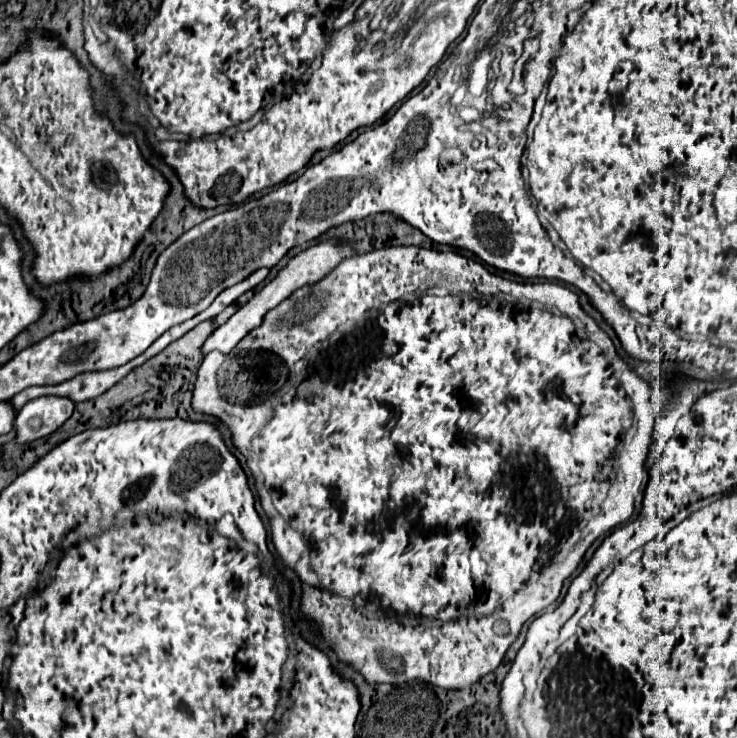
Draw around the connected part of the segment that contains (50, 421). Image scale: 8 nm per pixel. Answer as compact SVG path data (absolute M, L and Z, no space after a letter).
M43 396L31 400L21 412L15 416L17 442L27 444L37 438L53 434L69 416L73 414L75 404L71 400L59 396Z

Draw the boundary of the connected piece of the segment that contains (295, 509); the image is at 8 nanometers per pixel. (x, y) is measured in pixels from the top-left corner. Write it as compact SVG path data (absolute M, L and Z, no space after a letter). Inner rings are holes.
M389 246L389 248L381 248L381 250L373 250L373 252L369 252L369 254L359 254L359 256L357 256L357 258L349 258L349 260L345 260L345 262L341 262L341 264L339 264L339 268L335 268L335 270L333 270L333 272L331 272L331 274L329 274L329 276L325 276L325 280L321 280L321 284L315 284L315 286L313 286L313 288L301 288L301 290L297 290L297 292L295 292L295 294L293 294L293 296L289 296L289 300L285 300L285 304L281 304L281 306L277 306L277 310L273 310L273 312L269 312L269 316L265 316L265 324L261 324L261 328L255 328L255 330L253 330L253 332L249 332L249 336L245 336L245 338L243 338L243 340L241 340L241 342L239 342L239 344L237 344L237 346L235 346L235 348L233 348L233 350L231 350L231 352L229 352L229 354L227 354L227 356L225 356L225 354L223 354L223 352L209 352L209 354L207 354L207 356L205 356L205 360L203 360L203 364L201 364L201 368L199 368L199 378L197 378L197 384L195 384L195 392L193 392L193 398L195 398L195 396L199 396L199 400L201 400L201 408L203 408L203 414L211 414L211 416L215 416L215 418L219 418L219 420L221 420L221 422L223 422L223 424L227 424L227 426L229 426L229 430L231 430L231 434L233 434L233 444L235 444L235 446L237 446L237 448L239 448L239 450L241 450L241 452L243 452L243 454L247 454L247 452L249 452L249 450L251 450L251 458L249 458L249 456L247 456L247 460L249 460L249 466L251 466L251 470L253 470L253 474L255 474L255 480L257 480L257 490L263 490L263 494L273 494L273 504L275 504L275 508L277 508L277 512L279 512L279 514L281 514L281 516L283 516L283 520L285 520L285 522L287 522L287 524L289 524L289 526L291 526L291 528L293 528L293 530L297 530L297 532L299 532L299 534L301 534L301 540L303 540L303 546L305 546L305 548L303 548L303 546L301 546L301 550L295 550L295 552L293 552L293 550L291 550L291 552L289 552L289 550L287 550L287 546L285 546L285 550L283 550L283 546L281 546L281 542L277 542L277 544L279 544L279 546L277 546L277 548L279 548L279 554L281 554L281 558L283 558L283 562L285 562L285 564L287 564L287 566L291 566L291 568L293 568L293 570L295 570L295 572L297 572L297 574L299 574L299 578L301 578L301 586L303 586L303 602L301 602L301 612L303 612L303 614L305 614L305 616L309 616L309 618L313 618L313 620L315 620L315 622L317 622L317 624L321 624L321 632L323 632L323 636L325 636L325 640L327 640L327 642L329 642L329 644L331 644L331 646L333 646L333 650L335 650L335 654L337 654L337 656L339 656L339 660L343 660L343 662L349 662L349 664L353 664L353 666L355 666L355 668L357 668L357 670L359 670L359 672L361 672L361 674L363 674L363 676L365 676L365 680L367 680L367 682L369 682L369 684L403 684L403 682L409 682L409 680L423 680L423 682L427 682L427 684L433 684L433 686L435 686L435 688L445 688L445 690L451 690L451 688L465 688L465 686L471 686L471 684L475 684L475 682L477 682L477 680L479 680L479 678L481 678L481 676L485 676L485 674L489 674L489 672L491 672L491 670L495 670L495 668L497 668L497 666L499 666L499 664L501 664L501 660L503 660L503 656L505 656L505 652L507 652L507 648L509 648L509 646L511 646L511 644L513 644L513 642L515 642L515 640L517 640L517 636L519 636L519 630L521 630L521 628L523 628L523 624L525 624L525 622L527 622L527 620L529 620L529 618L533 618L533 616L535 616L535 614L537 614L537 612L541 612L541 610L545 610L545 608L547 608L547 606L551 606L551 604L553 604L553 602L555 602L555 600L557 600L557 598L559 598L559 592L561 592L561 586L563 586L563 580L565 580L565 578L569 578L569 576L571 576L571 574L573 574L573 572L575 572L575 570L577 570L577 566L579 566L579 562L581 562L581 558L583 558L583 554L585 554L585 550L579 550L579 548L583 548L583 546L589 546L589 544L591 544L591 542L593 542L593 540L595 540L595 538L597 538L597 536L601 536L601 535L603 535L603 534L605 534L605 533L606 533L606 532L607 532L607 531L610 531L610 530L612 530L612 529L613 529L613 528L615 528L615 527L617 527L617 526L618 526L618 525L620 525L620 524L622 524L622 523L620 523L620 516L611 516L611 517L612 517L612 518L613 518L613 521L614 521L614 524L613 524L613 523L612 523L612 527L611 527L611 526L609 526L609 525L608 525L608 521L610 521L610 519L605 519L605 521L607 521L607 524L604 524L604 522L601 522L601 523L600 523L600 524L599 524L599 525L603 525L603 527L600 527L600 528L603 528L603 531L605 531L605 532L604 532L604 533L600 533L600 531L599 531L599 534L598 534L598 533L597 533L597 534L591 534L591 530L589 530L589 534L587 534L587 532L585 532L585 534L583 534L583 532L581 532L581 540L577 540L577 544L571 544L571 546L569 546L569 542L567 542L567 540L573 540L573 536L577 536L577 534L579 534L579 530L583 530L583 528L585 528L585 524L587 524L587 522L589 522L589 520L593 520L593 521L594 521L594 522L598 522L598 521L604 521L604 520L600 520L600 519L602 519L602 518L603 518L603 517L605 517L605 516L603 516L603 515L598 515L598 514L597 514L597 512L599 512L599 506L601 506L601 502L603 502L603 500L605 500L605 496L607 496L607 490L609 490L609 474L611 474L611 470L613 470L613 464L611 464L611 454L613 454L613 450L615 450L615 446L617 446L617 442L619 442L619 434L621 434L621 432L623 432L623 430L627 430L627 428L629 428L629 426L631 426L631 418L633 418L633 406L631 406L631 400L629 400L629 398L627 398L627 394L625 394L625 390L623 390L623 386L621 386L621 382L619 382L619 374L621 374L621 370L625 370L625 366L623 366L623 360L621 360L621 358L619 358L619 362L617 362L617 366L615 366L615 364L609 364L609 360L605 360L605 356L603 356L603 352L601 352L601 348L599 348L599 346L597 346L597 344L595 344L595 342L593 342L593 332L595 332L595 330L599 330L599 326L597 326L597 324L595 324L595 320L593 320L593 318L591 318L591 316L589 316L589 314L585 314L585 312L583 312L583 310L581 310L581 306L580 306L580 304L579 304L579 297L578 297L578 295L577 295L577 294L576 294L576 293L574 293L574 292L572 292L572 291L571 291L571 290L570 290L570 289L569 289L569 288L568 288L568 287L565 287L565 286L563 286L563 285L561 285L561 284L559 284L559 283L557 283L557 282L548 282L548 281L545 281L545 282L542 282L542 283L541 283L541 284L519 284L519 282L515 282L515 280L505 280L505 278L501 278L501 276L500 276L500 275L498 275L498 274L497 274L497 273L493 273L493 272L490 272L490 271L489 271L489 270L488 270L488 269L487 269L487 267L485 267L485 266L484 266L484 265L483 265L483 264L481 264L481 263L478 263L478 262L476 262L476 261L475 261L475 260L471 260L471 258L465 258L465 256L463 256L463 255L461 255L461 254L460 254L460 253L459 253L459 252L458 252L458 251L456 251L456 250L454 250L454 251L449 251L449 252L441 252L441 251L440 251L440 252L437 252L437 251L436 251L436 250L433 250L433 249L425 249L425 248L420 248L420 247L415 247L415 246L401 246L401 248L397 248L397 246ZM437 288L439 288L439 290L441 290L441 288L443 288L443 296L433 296L433 294L425 294L425 292L433 292L433 290L437 290ZM405 296L413 296L413 300L411 300L411 302L405 302ZM303 358L305 358L305 370L307 370L307 376L305 376L305 378L303 378L303 380L301 380L301 382L299 382L299 384L297 384L297 382L295 382L295 384L293 384L293 386L291 386L291 390L289 390L289 392L287 392L287 394L283 394L283 396L281 396L281 400L279 400L279 408L275 408L275 420L273 420L273 422L269 422L269 420L271 420L271 418L273 418L273 402L275 402L275 398L277 398L277 396L275 396L275 394L277 394L277 392L279 392L279 390L281 390L281 388L283 388L283 384L285 384L285 382L287 382L287 378L289 378L289 372L291 372L291 366L295 366L295 364L297 364L297 362L299 362L299 360L303 360ZM235 370L237 370L237 384L221 384L221 378L219 378L219 376L221 376L221 372L225 372L225 376L227 376L227 374L231 374L231 380L233 380L233 372L235 372ZM545 456L551 456L551 464L553 464L553 472L551 472L551 470L549 470L549 466L551 466L551 464L545 464ZM557 480L561 480L561 490L559 490L559 492L561 492L561 494L559 494L559 500L557 500ZM555 514L557 514L557 516L561 516L561 522L555 522Z

